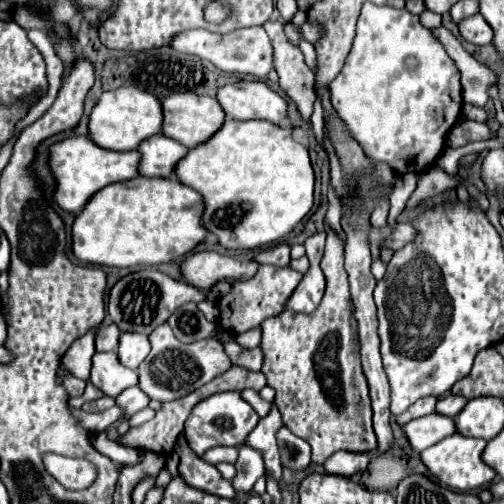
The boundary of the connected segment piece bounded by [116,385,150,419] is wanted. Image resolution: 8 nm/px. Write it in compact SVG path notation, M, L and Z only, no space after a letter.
M134 385L134 387L130 387L130 389L124 389L124 393L120 393L120 395L116 397L116 403L126 409L126 419L128 419L132 413L144 409L144 407L148 405L148 401L150 401L148 395L146 395L138 385Z

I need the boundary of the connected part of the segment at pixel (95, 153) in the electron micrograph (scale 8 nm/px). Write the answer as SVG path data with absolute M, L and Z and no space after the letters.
M66 137L62 141L56 141L48 147L48 167L56 181L52 197L64 211L80 213L86 201L92 197L92 193L100 191L108 183L118 183L136 177L138 159L140 153L136 151L106 151L94 145L88 137Z

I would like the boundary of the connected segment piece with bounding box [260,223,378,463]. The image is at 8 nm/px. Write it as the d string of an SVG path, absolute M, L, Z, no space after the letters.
M326 223L326 251L322 257L322 271L326 275L326 293L318 309L310 315L282 311L276 317L270 317L262 323L262 351L264 365L262 373L268 379L268 385L276 391L274 405L278 407L284 425L308 441L312 447L312 463L324 463L336 451L350 453L372 453L376 449L376 435L372 431L372 409L368 397L368 383L360 365L360 345L356 341L356 319L352 317L352 299L348 289L348 273L344 269L344 241L338 233Z

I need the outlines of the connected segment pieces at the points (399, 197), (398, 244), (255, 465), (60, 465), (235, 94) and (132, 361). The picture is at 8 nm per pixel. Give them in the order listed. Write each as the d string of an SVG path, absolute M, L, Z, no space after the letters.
M404 175L396 181L392 193L390 193L390 211L388 211L388 225L394 229L396 227L396 219L402 213L402 209L406 207L406 201L410 197L410 193L414 191L416 183L420 177L416 175Z
M398 223L398 227L392 231L392 235L386 239L384 247L390 247L390 249L402 249L406 243L414 241L418 237L418 231L414 225L410 223Z
M242 445L238 461L234 463L234 467L236 467L236 477L232 479L234 489L238 493L250 495L252 489L254 489L254 483L264 475L262 455L258 451L254 451L252 447Z
M46 453L42 459L46 471L68 491L86 489L96 479L96 468L86 459L64 457L56 453Z
M240 81L218 89L218 103L224 113L238 121L264 119L282 123L286 119L286 101L264 81Z
M122 333L120 335L120 347L118 347L118 359L128 369L138 369L140 363L150 353L150 341L148 337L140 337L138 333Z

